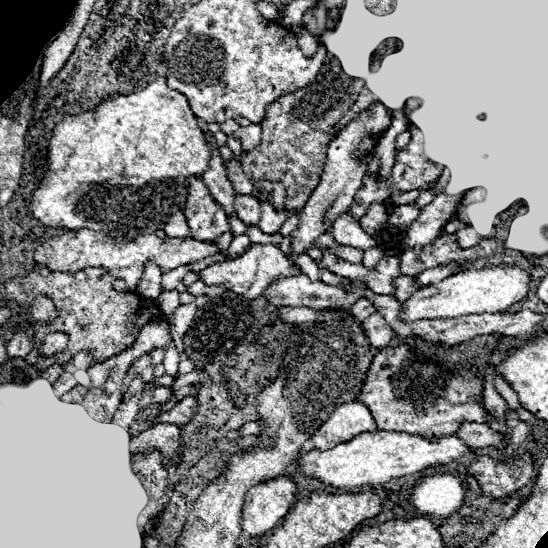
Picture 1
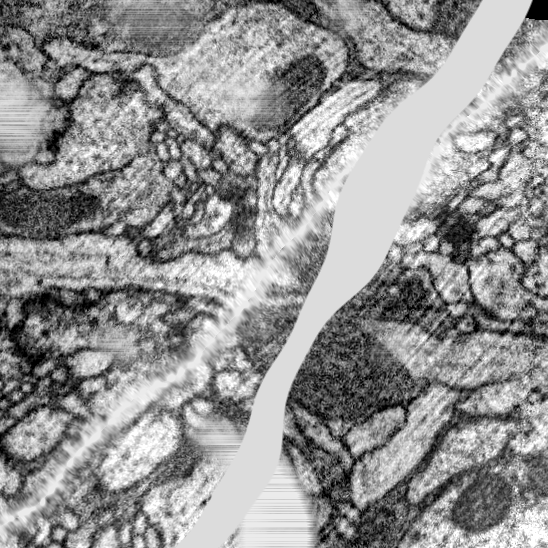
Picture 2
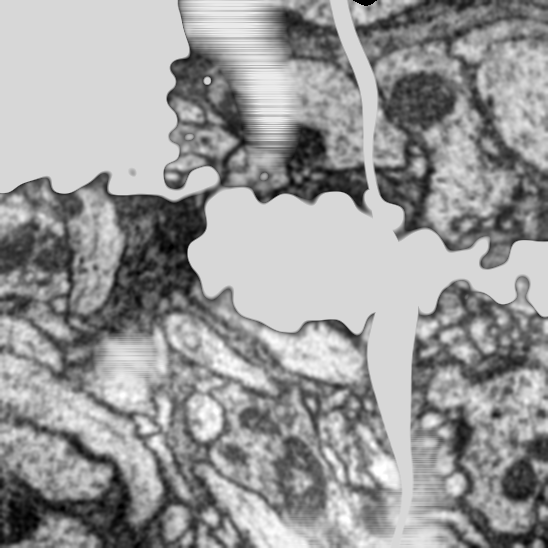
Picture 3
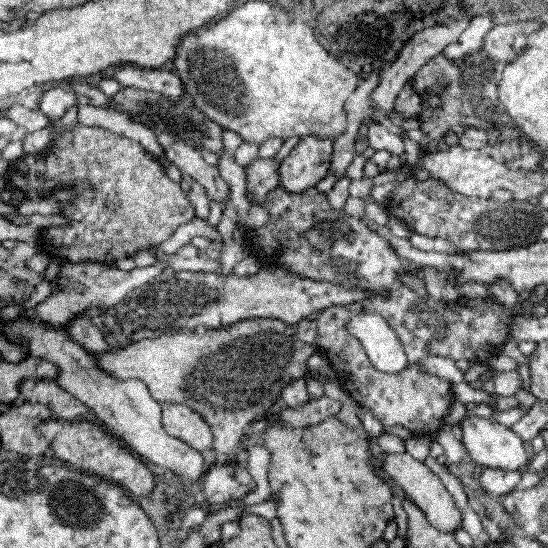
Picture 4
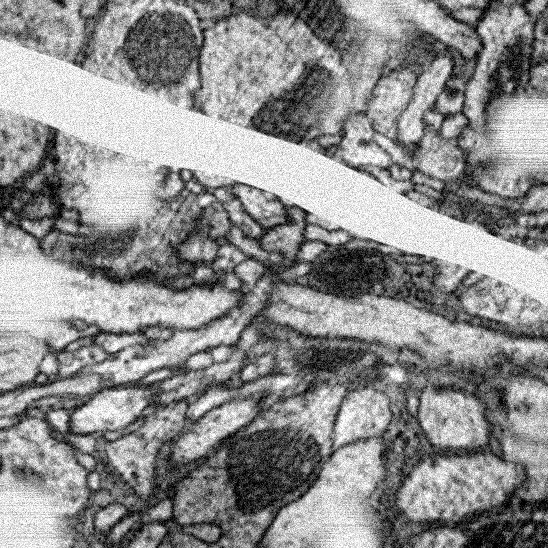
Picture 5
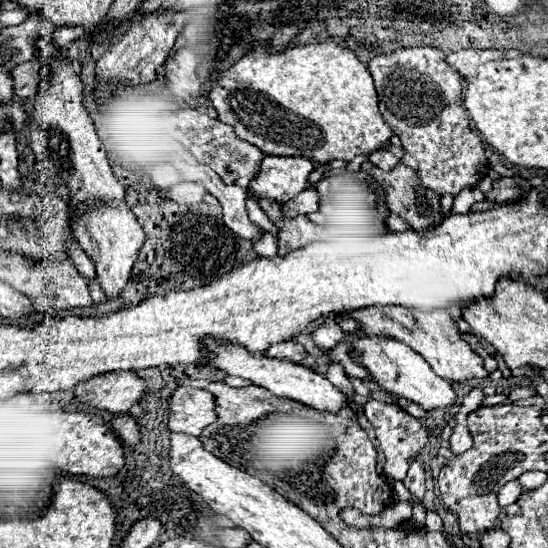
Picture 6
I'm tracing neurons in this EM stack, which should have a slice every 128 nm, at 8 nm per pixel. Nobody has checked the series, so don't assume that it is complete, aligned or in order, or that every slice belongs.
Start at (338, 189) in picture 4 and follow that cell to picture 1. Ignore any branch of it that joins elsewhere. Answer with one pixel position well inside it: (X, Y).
(248, 210)

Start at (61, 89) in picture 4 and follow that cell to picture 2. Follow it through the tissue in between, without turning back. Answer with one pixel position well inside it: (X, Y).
(508, 192)

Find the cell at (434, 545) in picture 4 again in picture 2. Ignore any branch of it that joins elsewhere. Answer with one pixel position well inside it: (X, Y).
(77, 544)

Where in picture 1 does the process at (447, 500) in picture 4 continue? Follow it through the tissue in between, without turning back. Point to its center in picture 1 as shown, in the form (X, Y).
(472, 291)

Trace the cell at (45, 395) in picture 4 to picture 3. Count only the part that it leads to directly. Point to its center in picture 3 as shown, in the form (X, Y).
(125, 390)

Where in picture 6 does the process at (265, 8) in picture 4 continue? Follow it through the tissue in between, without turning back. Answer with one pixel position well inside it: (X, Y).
(314, 103)

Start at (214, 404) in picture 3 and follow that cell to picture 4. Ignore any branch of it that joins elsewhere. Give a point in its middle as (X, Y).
(180, 422)

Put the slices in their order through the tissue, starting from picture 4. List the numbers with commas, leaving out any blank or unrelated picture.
4, 2, 1, 5, 6, 3

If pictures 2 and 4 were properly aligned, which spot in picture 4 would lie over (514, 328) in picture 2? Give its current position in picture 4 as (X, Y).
(53, 333)

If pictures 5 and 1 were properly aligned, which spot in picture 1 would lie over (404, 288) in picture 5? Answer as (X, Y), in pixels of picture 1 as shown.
(202, 385)

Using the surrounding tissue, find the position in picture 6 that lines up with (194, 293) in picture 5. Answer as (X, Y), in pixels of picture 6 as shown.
(364, 268)

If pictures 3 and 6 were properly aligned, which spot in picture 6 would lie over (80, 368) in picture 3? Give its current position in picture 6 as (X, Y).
(110, 366)

